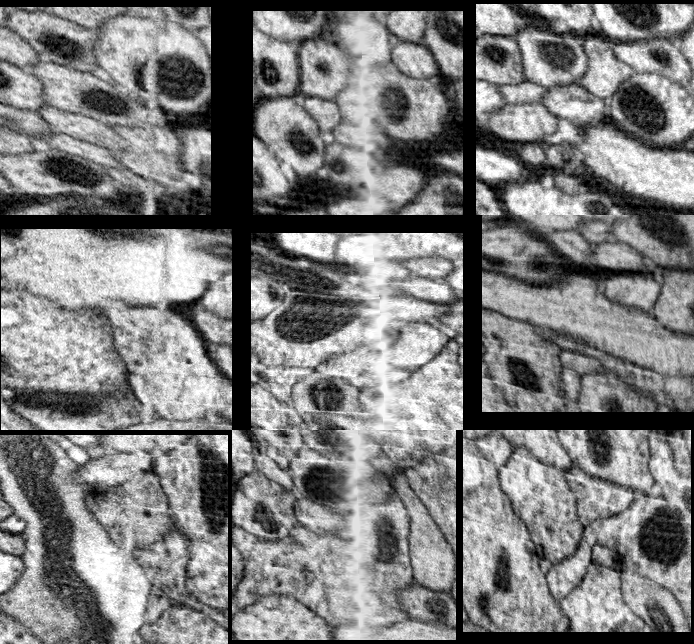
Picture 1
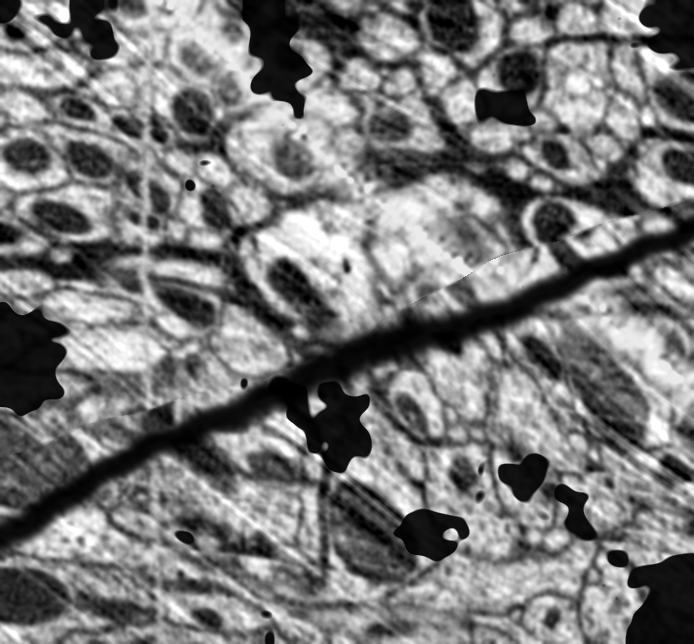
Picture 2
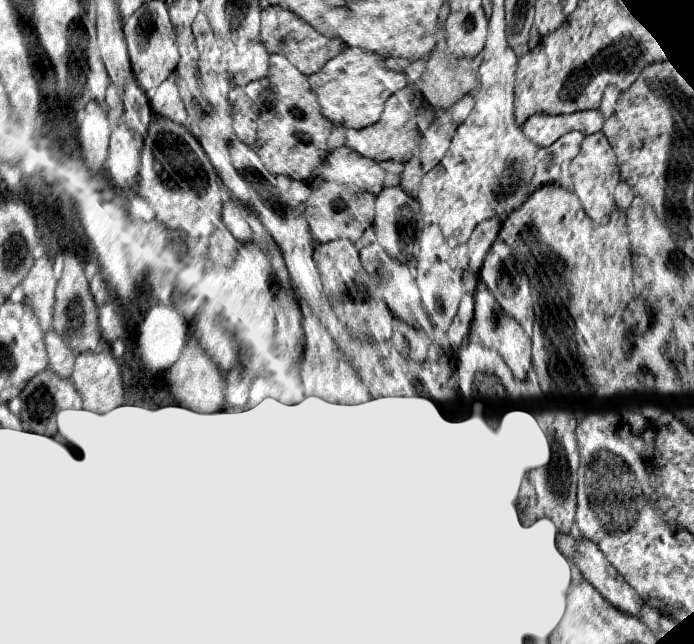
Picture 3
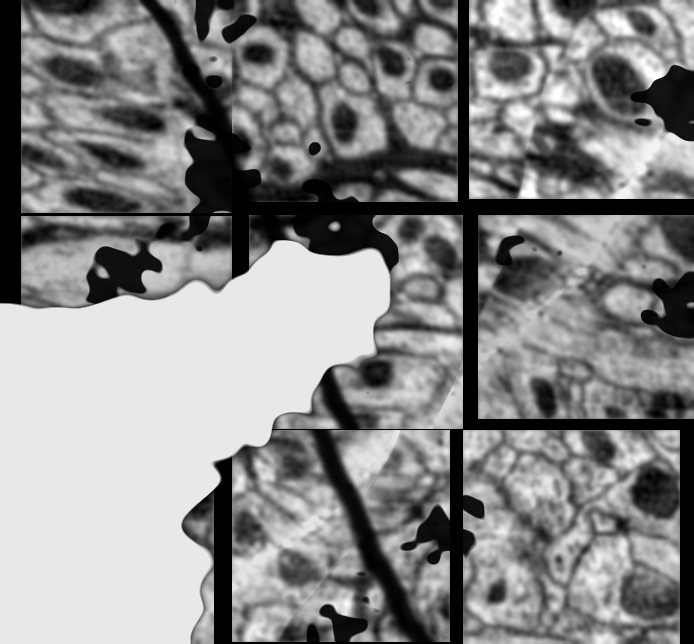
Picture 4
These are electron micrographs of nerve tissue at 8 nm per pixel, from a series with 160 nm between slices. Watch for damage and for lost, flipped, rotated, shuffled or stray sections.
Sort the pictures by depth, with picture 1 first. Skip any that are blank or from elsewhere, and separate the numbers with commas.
1, 4, 3, 2

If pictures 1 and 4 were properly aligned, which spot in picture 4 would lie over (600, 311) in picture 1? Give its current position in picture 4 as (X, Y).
(600, 315)

